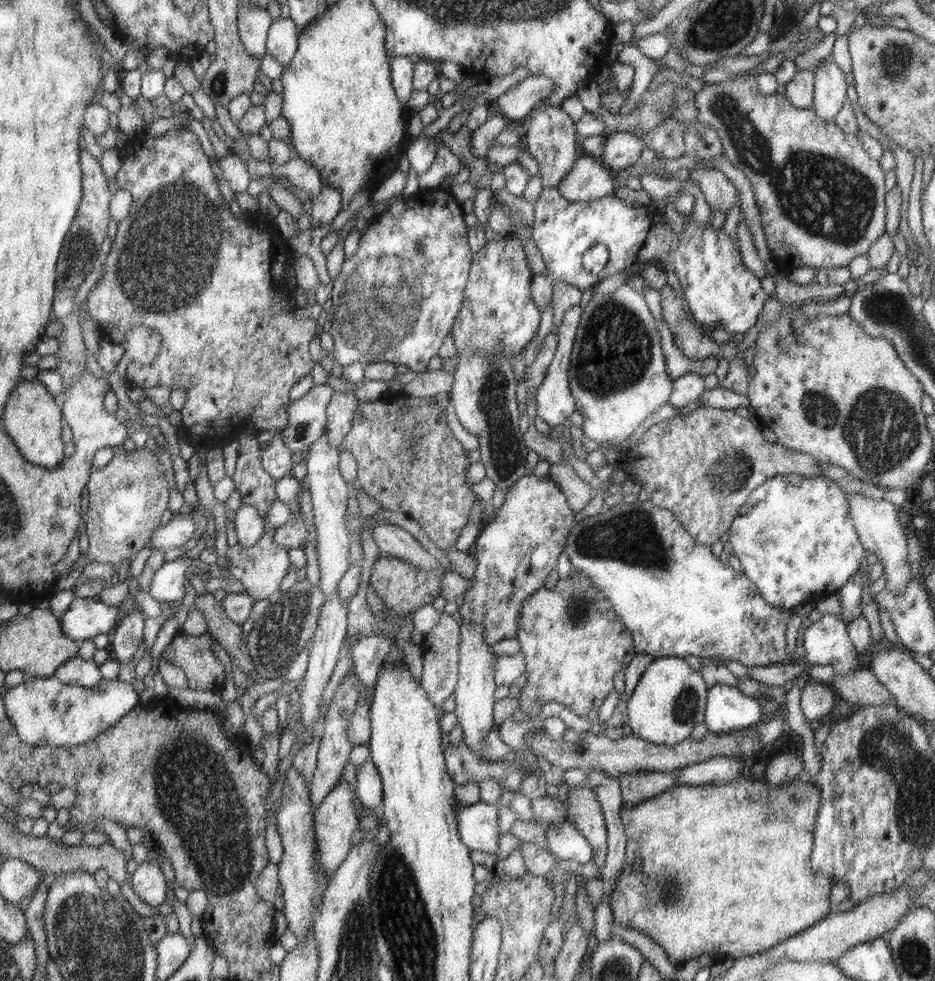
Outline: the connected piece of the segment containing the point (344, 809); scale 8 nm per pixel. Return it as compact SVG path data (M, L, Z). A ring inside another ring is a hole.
M341 779L332 792L314 808L318 860L321 866L330 873L338 869L351 852L354 846L351 842L352 836L360 828L359 815L356 815L353 796L354 788L346 780Z

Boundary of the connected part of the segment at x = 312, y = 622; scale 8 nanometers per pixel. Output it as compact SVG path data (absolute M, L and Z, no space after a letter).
M306 577L300 578L286 592L280 591L272 596L271 605L260 614L251 632L245 636L249 655L260 678L285 676L289 665L313 637L319 618L318 607L324 603L324 599L319 586L314 586Z

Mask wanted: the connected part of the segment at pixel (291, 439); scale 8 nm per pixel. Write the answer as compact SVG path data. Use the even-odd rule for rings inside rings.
M328 383L314 385L302 398L290 403L289 419L281 435L292 454L307 450L324 434L333 392Z

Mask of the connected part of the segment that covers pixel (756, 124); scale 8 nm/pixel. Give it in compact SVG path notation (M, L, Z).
M742 76L739 78L732 78L732 80L724 80L724 82L718 82L716 84L706 84L703 88L695 94L696 106L699 109L699 116L696 118L697 123L701 122L703 124L711 125L716 129L716 133L720 138L721 144L723 146L723 154L728 156L728 160L732 161L732 164L736 165L736 168L740 169L744 176L750 181L755 199L757 200L758 208L760 209L761 223L763 226L763 231L765 232L765 240L767 245L771 249L772 253L774 253L774 261L776 261L776 268L786 275L789 274L794 269L800 267L810 267L810 268L830 268L830 267L848 267L852 261L855 260L856 257L867 254L870 250L870 246L884 234L884 218L887 218L886 209L887 206L884 206L884 194L886 194L886 186L884 186L884 170L880 168L880 164L876 162L876 160L872 160L864 147L861 144L861 141L858 138L858 135L861 134L860 130L857 131L856 135L847 136L843 133L843 130L840 129L838 125L836 125L835 119L828 119L828 121L822 121L819 115L816 114L814 109L805 109L796 107L791 99L786 97L786 95L782 95L781 93L774 94L764 94L758 90L758 82L754 76Z

